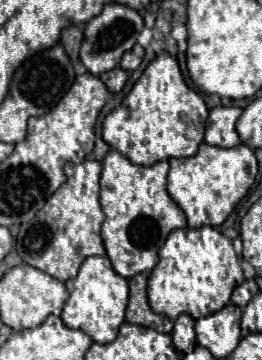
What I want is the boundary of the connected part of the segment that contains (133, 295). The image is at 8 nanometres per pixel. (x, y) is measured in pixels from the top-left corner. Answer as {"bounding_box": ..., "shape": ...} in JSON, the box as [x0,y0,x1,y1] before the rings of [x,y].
{"bounding_box":[127,274,155,326],"shape":[[[137,274],[129,278],[129,306],[127,306],[127,322],[139,326],[153,326],[155,312],[147,302],[147,276]]]}

